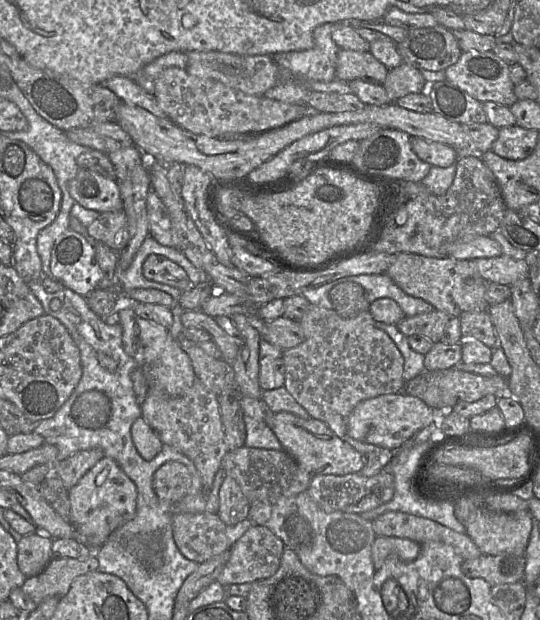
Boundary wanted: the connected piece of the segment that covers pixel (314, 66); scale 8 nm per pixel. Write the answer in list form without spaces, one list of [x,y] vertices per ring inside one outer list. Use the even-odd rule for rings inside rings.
[[[325,23],[315,28],[313,48],[273,55],[282,74],[291,73],[292,77],[306,82],[330,82],[336,79],[340,48],[332,38],[333,24]]]

